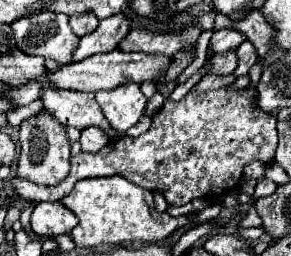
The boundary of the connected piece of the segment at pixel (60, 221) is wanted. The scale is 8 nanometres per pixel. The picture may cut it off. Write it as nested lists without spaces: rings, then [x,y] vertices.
[[[38,203],[32,211],[32,231],[46,237],[70,233],[78,225],[78,217],[72,215],[62,203]]]

